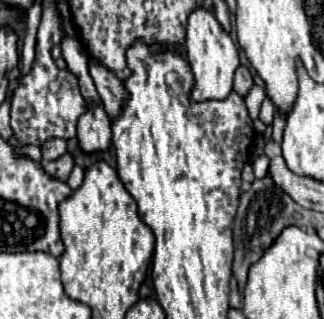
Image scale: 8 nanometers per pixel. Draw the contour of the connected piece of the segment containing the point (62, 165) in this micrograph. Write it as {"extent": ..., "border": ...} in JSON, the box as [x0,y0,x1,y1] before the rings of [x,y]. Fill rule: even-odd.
{"extent":[44,152,74,180],"border":[[[66,152],[64,156],[60,156],[58,160],[52,160],[52,162],[44,164],[44,168],[46,168],[48,174],[52,174],[54,178],[62,178],[62,180],[68,178],[72,166],[74,166],[74,158],[72,158],[70,152]]]}

